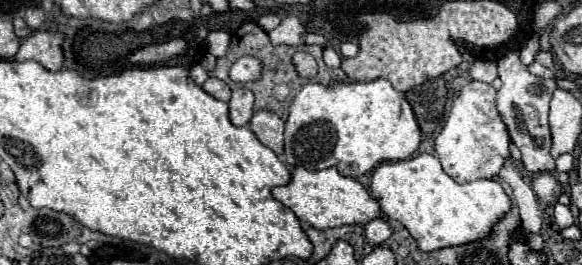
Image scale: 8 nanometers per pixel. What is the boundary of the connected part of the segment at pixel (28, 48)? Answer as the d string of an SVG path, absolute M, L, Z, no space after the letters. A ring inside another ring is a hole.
M36 31L32 33L16 53L18 61L28 61L34 59L42 63L46 69L56 71L64 65L64 43L66 35L64 33L54 33L54 31Z

